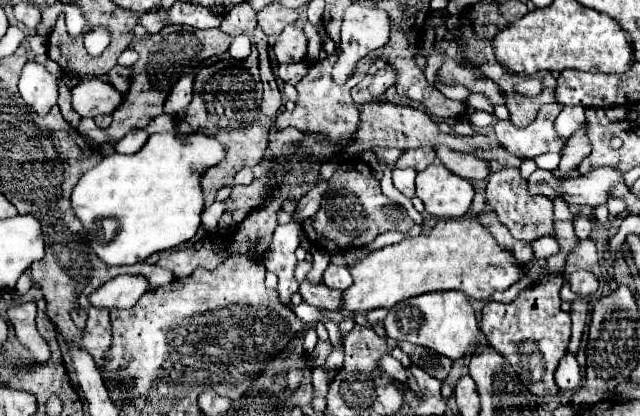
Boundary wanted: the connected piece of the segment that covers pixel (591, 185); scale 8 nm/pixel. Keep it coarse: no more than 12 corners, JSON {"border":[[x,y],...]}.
{"border":[[615,168],[557,178],[549,170],[529,176],[529,194],[597,208],[609,188],[623,182]]}

